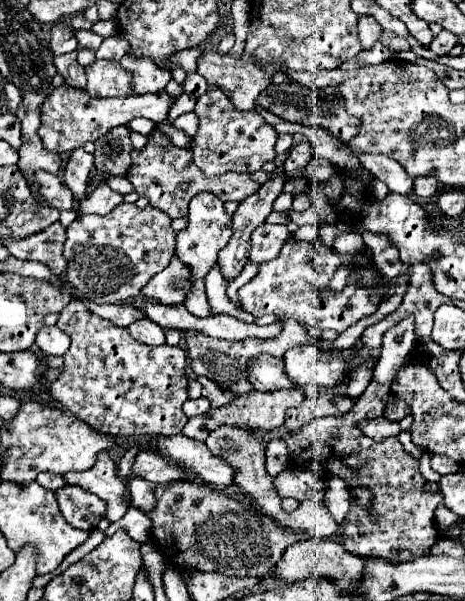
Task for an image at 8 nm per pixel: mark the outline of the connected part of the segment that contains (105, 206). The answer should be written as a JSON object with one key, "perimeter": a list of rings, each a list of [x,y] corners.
{"perimeter":[[[101,183],[95,187],[83,201],[81,201],[81,213],[95,213],[105,215],[111,213],[119,203],[123,201],[123,195],[113,191],[107,183]]]}

